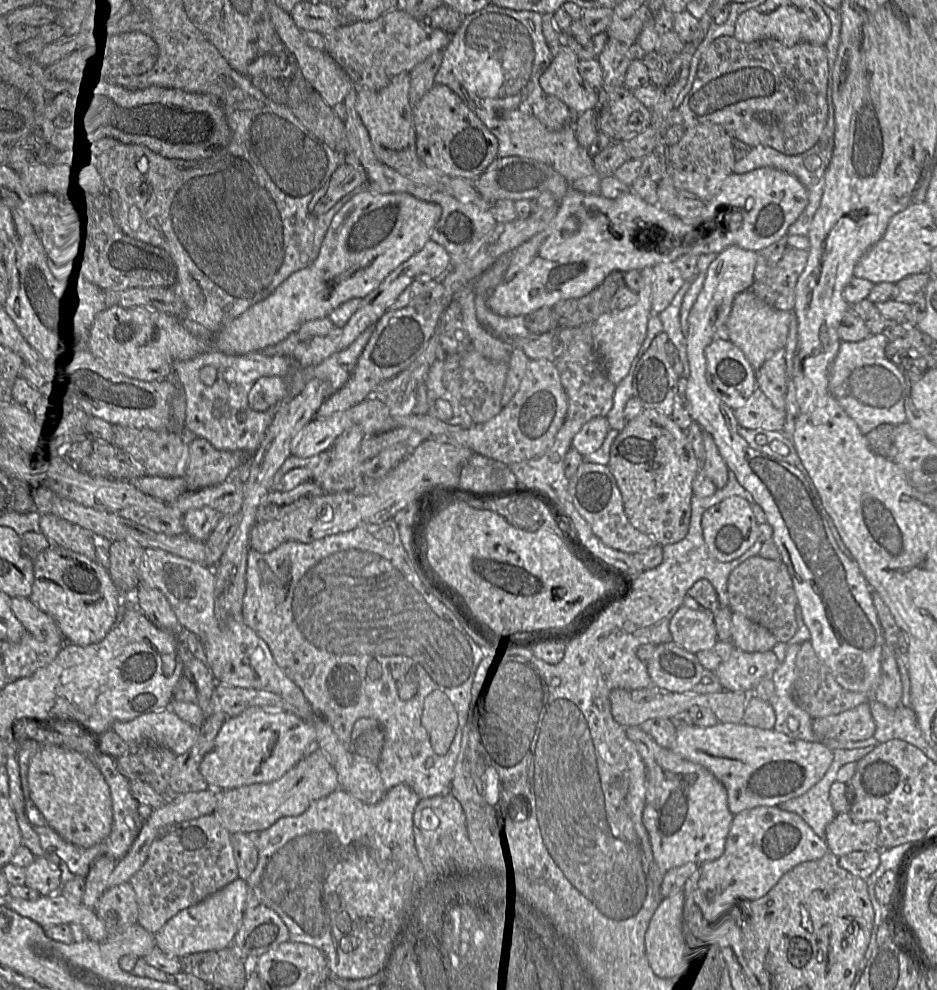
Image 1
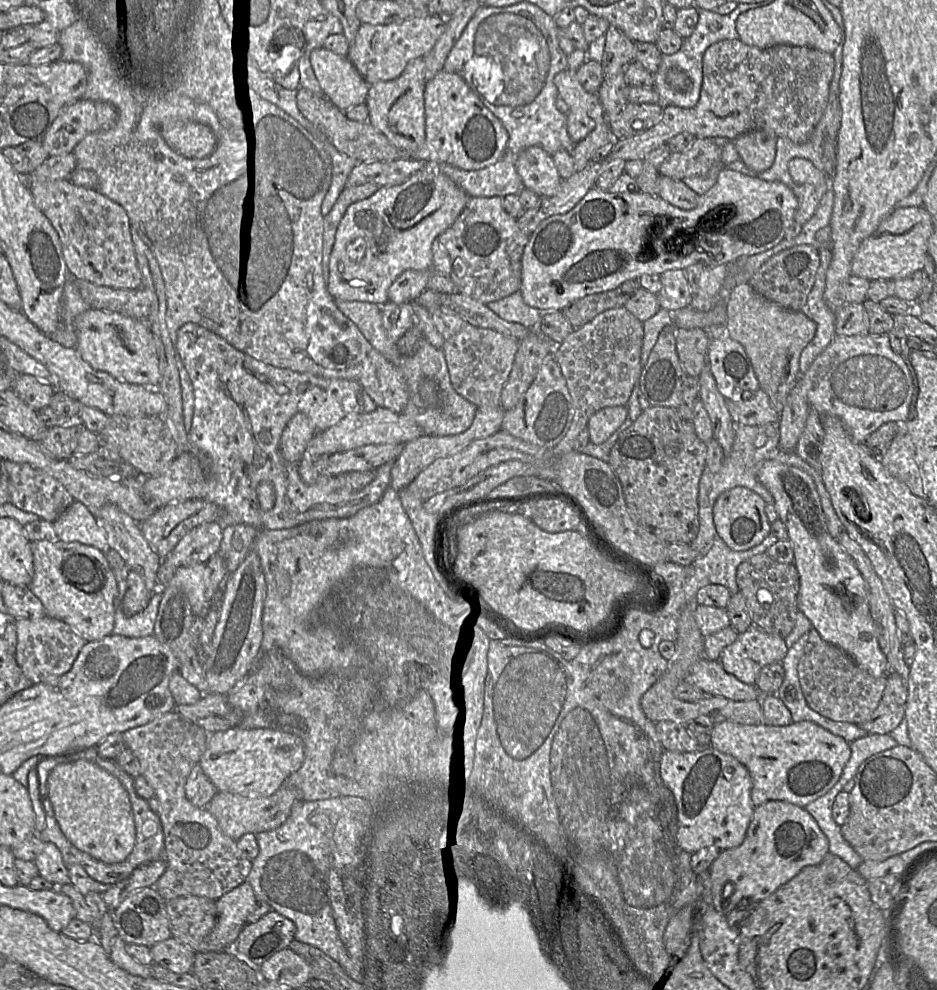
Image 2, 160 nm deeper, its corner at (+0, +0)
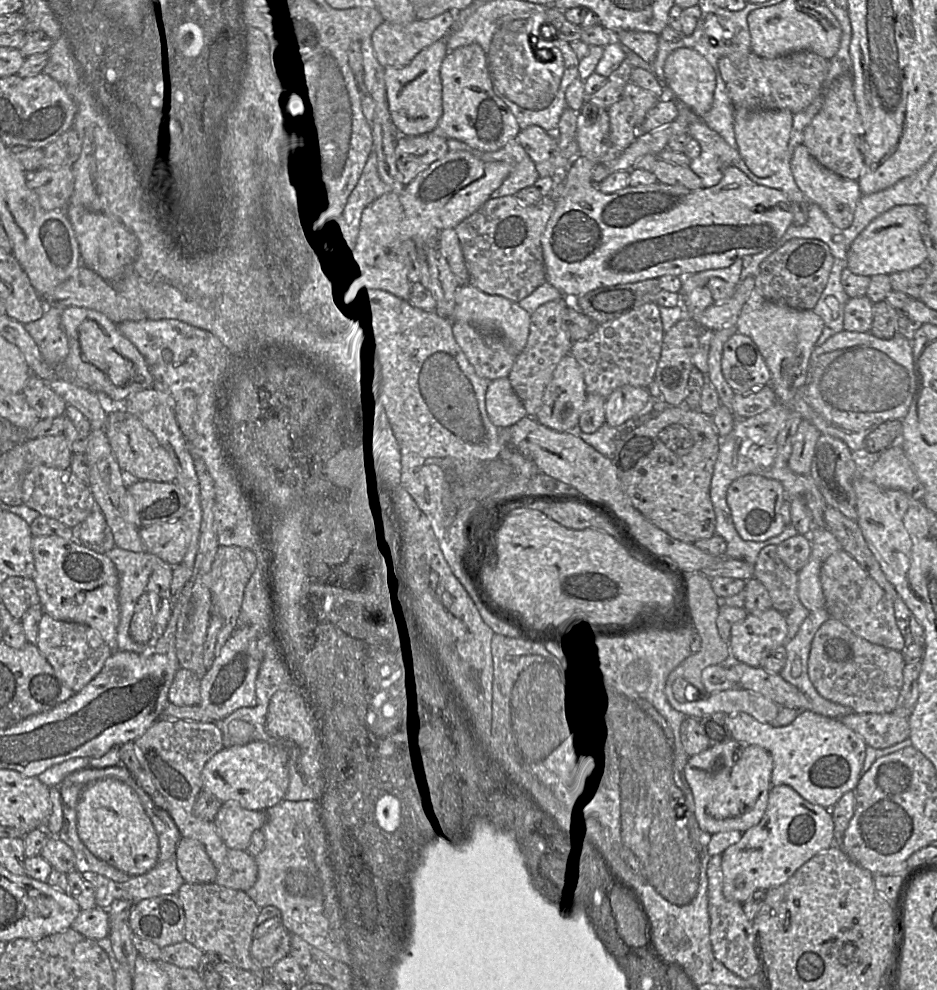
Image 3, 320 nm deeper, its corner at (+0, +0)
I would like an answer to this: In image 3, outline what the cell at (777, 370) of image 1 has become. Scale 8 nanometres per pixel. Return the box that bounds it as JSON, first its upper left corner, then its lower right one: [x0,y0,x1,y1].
[788,419,820,475]

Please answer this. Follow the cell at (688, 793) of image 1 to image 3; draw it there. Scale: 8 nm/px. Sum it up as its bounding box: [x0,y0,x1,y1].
[684,739,773,834]

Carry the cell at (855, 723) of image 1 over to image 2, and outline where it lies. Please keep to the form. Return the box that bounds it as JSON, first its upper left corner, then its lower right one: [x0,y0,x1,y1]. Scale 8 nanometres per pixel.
[859,673,907,734]

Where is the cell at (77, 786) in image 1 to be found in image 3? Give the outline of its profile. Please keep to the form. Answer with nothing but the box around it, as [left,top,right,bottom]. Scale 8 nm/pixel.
[76,779,159,876]

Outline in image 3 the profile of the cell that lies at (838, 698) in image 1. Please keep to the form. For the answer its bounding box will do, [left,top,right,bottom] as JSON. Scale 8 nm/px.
[808,618,903,713]

